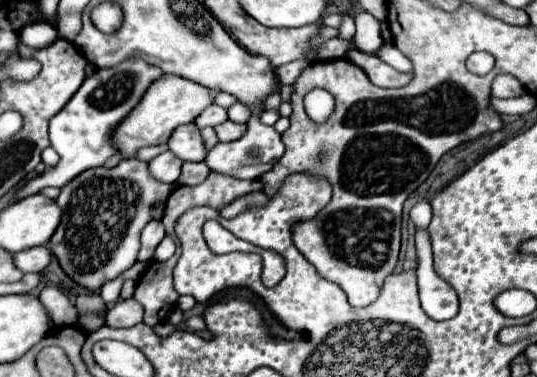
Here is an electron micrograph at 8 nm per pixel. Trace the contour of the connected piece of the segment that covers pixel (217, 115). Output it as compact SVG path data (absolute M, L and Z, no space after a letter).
M211 104L195 120L195 124L197 124L197 128L205 128L205 126L217 126L217 124L221 124L225 120L227 120L227 110L221 108L221 106L217 106L217 104Z

